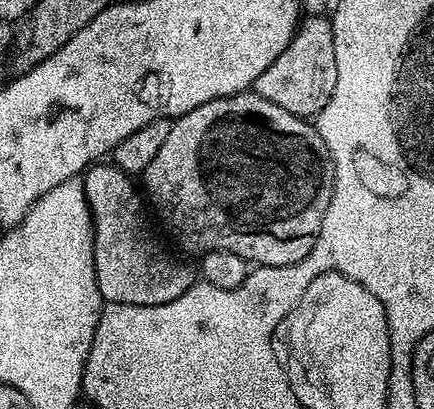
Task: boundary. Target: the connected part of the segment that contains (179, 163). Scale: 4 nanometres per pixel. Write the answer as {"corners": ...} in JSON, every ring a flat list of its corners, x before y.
{"corners":[[247,91,212,99,212,103,204,103,182,117,173,118,172,131,168,131,168,139,164,139,160,152,154,156,152,163,148,163,148,167,140,175,140,181,144,186,145,196,148,201,150,196,163,227,174,236,174,241,180,248,187,249,195,255,208,251,232,251,232,255,240,255,247,263,253,263,255,266,284,267,300,263,312,251,324,215,328,211,328,203,334,197,334,163,330,159,330,148,326,146,324,139,320,139,317,128,307,118,292,115,292,111,284,111,284,107,268,103,268,99,264,99,260,94]]}

